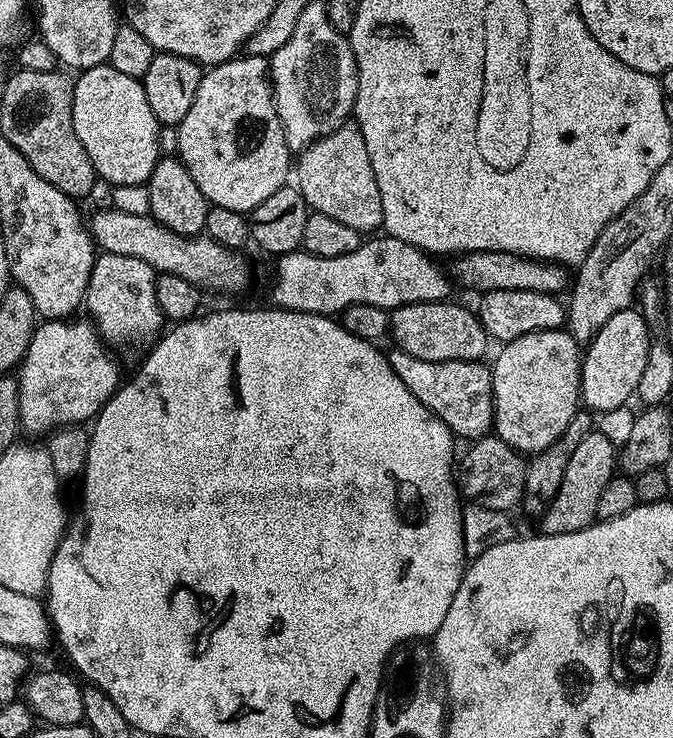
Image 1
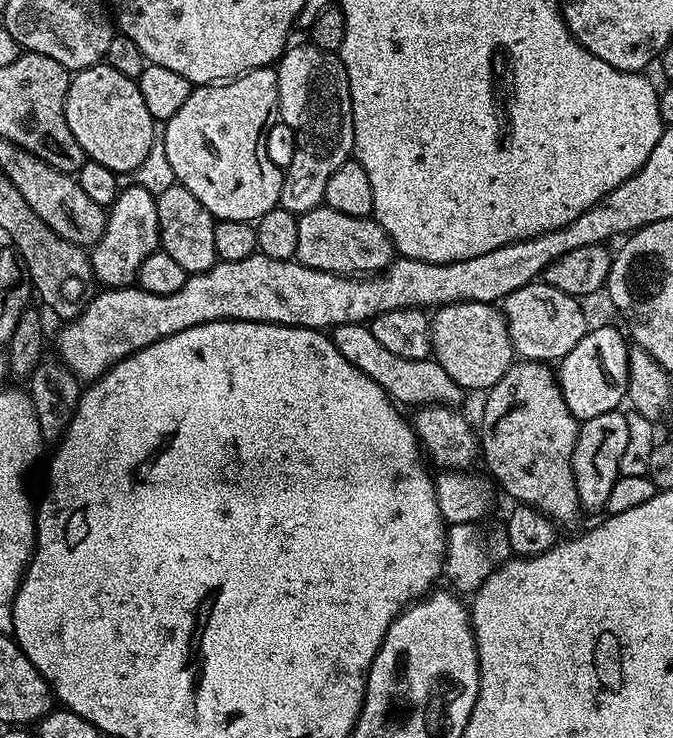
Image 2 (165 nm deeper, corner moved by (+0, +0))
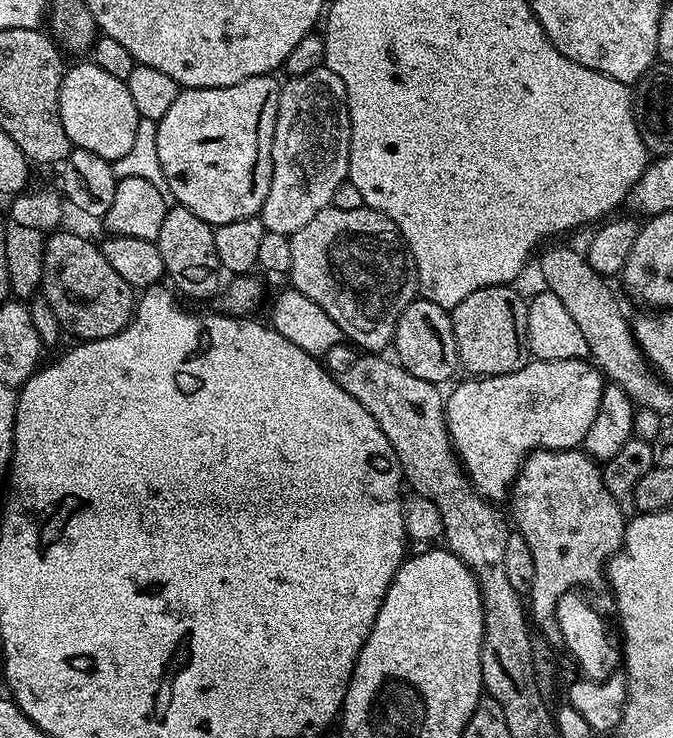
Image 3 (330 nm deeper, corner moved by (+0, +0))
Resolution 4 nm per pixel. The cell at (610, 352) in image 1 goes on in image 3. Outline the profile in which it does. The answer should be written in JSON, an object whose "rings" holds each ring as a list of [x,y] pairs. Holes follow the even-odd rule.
{"rings":[[[532,358],[510,374],[464,378],[452,393],[447,393],[444,417],[452,446],[472,489],[486,500],[507,501],[521,464],[537,448],[559,452],[579,449],[586,438],[586,430],[590,430],[598,415],[598,402],[602,402],[605,387],[606,380],[600,369],[587,359],[548,361]]]}

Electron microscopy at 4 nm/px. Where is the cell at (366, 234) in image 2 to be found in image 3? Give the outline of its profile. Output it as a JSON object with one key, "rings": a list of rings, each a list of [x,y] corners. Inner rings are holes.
{"rings":[[[329,206],[314,214],[306,226],[291,233],[290,270],[287,275],[292,279],[291,287],[318,302],[318,306],[334,318],[341,333],[357,349],[368,354],[383,353],[383,348],[391,345],[402,310],[406,310],[406,306],[410,306],[410,302],[418,296],[416,270],[412,267],[412,257],[400,237],[400,231],[390,218],[367,206],[358,210],[338,210]]]}

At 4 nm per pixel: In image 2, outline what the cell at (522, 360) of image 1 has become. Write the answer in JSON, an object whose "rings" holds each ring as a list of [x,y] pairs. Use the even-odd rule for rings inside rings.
{"rings":[[[517,359],[510,370],[498,378],[496,385],[487,389],[483,397],[484,413],[480,416],[480,428],[478,424],[478,448],[482,453],[482,464],[484,460],[488,467],[487,475],[495,481],[499,491],[501,488],[506,495],[513,496],[517,505],[537,508],[557,525],[563,526],[582,512],[572,469],[574,446],[580,433],[581,421],[566,406],[557,373],[548,368],[551,367],[539,360]]]}

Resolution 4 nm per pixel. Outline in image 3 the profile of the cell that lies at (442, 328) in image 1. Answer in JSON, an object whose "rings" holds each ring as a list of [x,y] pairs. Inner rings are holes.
{"rings":[[[495,284],[482,290],[474,290],[462,302],[458,302],[455,308],[451,309],[450,315],[454,326],[454,342],[458,350],[460,368],[469,377],[479,378],[482,376],[501,376],[516,372],[530,359],[527,334],[528,304],[518,293],[515,287]]]}

